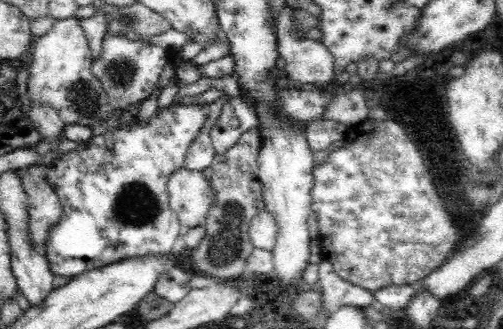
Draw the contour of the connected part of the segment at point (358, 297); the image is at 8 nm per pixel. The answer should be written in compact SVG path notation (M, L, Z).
M322 258L315 260L319 265L319 279L316 286L321 292L323 309L331 313L337 312L341 306L365 307L373 302L373 292L343 280L337 275L330 262Z

